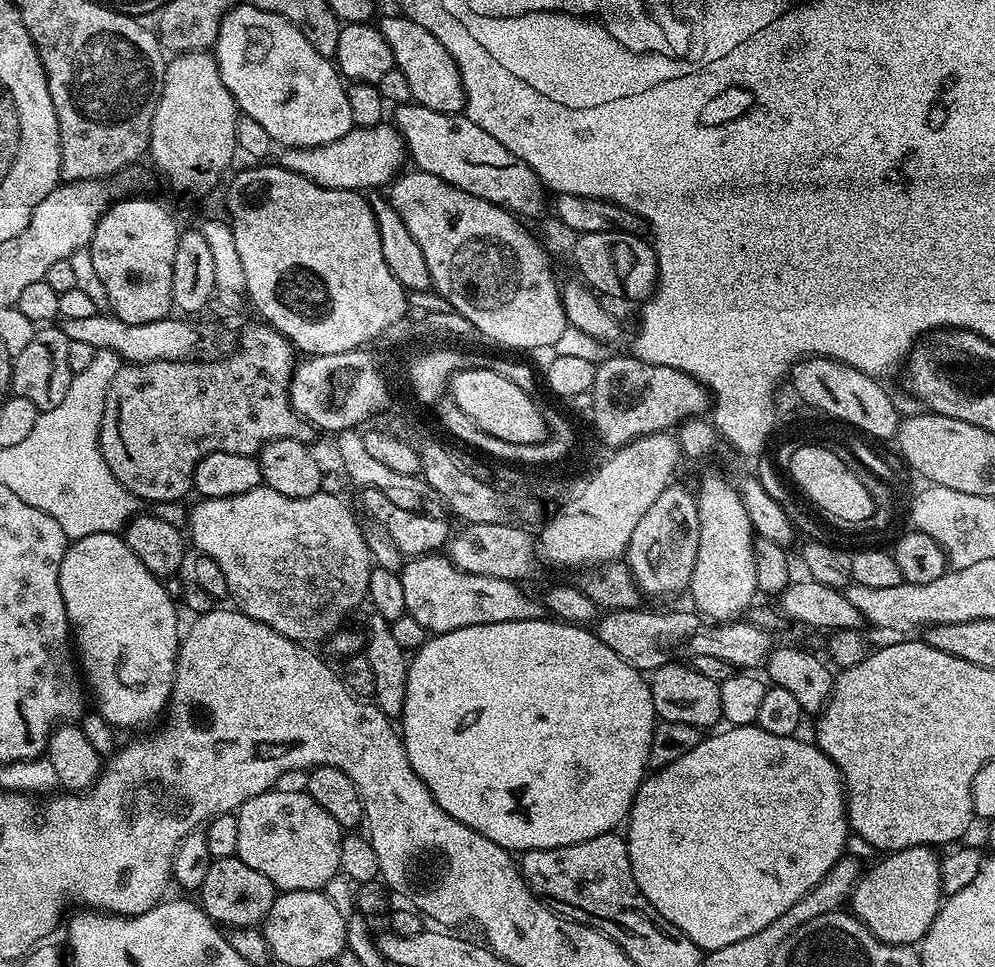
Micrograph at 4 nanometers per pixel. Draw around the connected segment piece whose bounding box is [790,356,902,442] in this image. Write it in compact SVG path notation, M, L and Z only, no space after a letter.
M823 356L802 358L790 368L790 385L803 392L802 402L820 405L826 414L836 413L843 417L844 426L853 426L857 433L876 442L891 441L900 428L902 413L897 401L883 388L875 376L862 374L854 366L846 366L837 360L827 360Z

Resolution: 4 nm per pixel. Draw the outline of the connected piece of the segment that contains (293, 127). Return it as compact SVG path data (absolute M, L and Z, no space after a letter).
M251 2L237 3L222 18L214 45L218 74L243 115L254 118L270 138L284 148L313 148L338 142L353 128L346 81L329 57L318 54L302 30L278 14L258 10Z

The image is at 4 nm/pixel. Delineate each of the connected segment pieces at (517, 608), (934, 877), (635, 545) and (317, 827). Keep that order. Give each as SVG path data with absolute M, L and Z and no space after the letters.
M433 554L430 556L414 556L403 561L403 568L399 570L400 581L402 582L402 591L406 597L406 613L414 618L414 622L422 622L422 626L430 634L439 634L449 632L450 630L462 630L466 626L478 626L479 624L497 624L498 622L510 622L511 620L534 620L545 615L546 609L543 603L531 600L526 593L523 592L519 583L511 580L503 580L502 578L490 578L482 574L470 574L466 570L462 570L458 566L454 566L452 561L444 554Z
M908 847L877 859L872 869L865 871L857 880L850 897L850 911L862 921L879 940L887 944L917 945L924 939L937 916L944 895L941 890L941 857L933 847Z
M670 486L658 494L657 500L650 505L650 510L642 514L638 526L634 526L634 534L630 534L630 542L626 549L626 567L636 580L636 587L645 597L676 596L692 583L694 562L698 558L698 510L696 497L684 488Z
M273 790L263 792L250 798L235 813L238 818L238 850L236 859L246 862L250 870L258 870L258 874L270 878L270 882L280 892L290 890L314 890L315 892L327 889L328 883L340 872L340 855L342 854L342 829L314 798L308 796L307 791L280 792Z

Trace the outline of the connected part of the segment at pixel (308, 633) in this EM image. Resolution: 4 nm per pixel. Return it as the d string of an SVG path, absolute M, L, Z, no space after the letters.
M261 486L254 490L246 490L246 494L234 494L230 498L201 499L196 502L200 504L194 505L187 513L186 532L190 537L191 547L193 544L197 548L195 551L199 555L214 558L214 562L218 562L218 566L222 566L222 574L226 574L226 582L228 583L228 596L231 599L236 599L235 607L239 611L246 613L250 618L254 618L266 626L270 626L274 630L278 630L278 634L282 634L291 640L296 640L299 644L316 646L319 640L320 643L327 641L329 636L333 636L333 634L340 631L342 625L347 621L344 619L360 603L362 605L365 603L370 574L374 567L372 554L367 548L365 529L360 528L355 514L343 504L344 502L341 497L331 497L330 494L323 491L314 494L310 498L286 498L286 494L278 494L278 490Z

